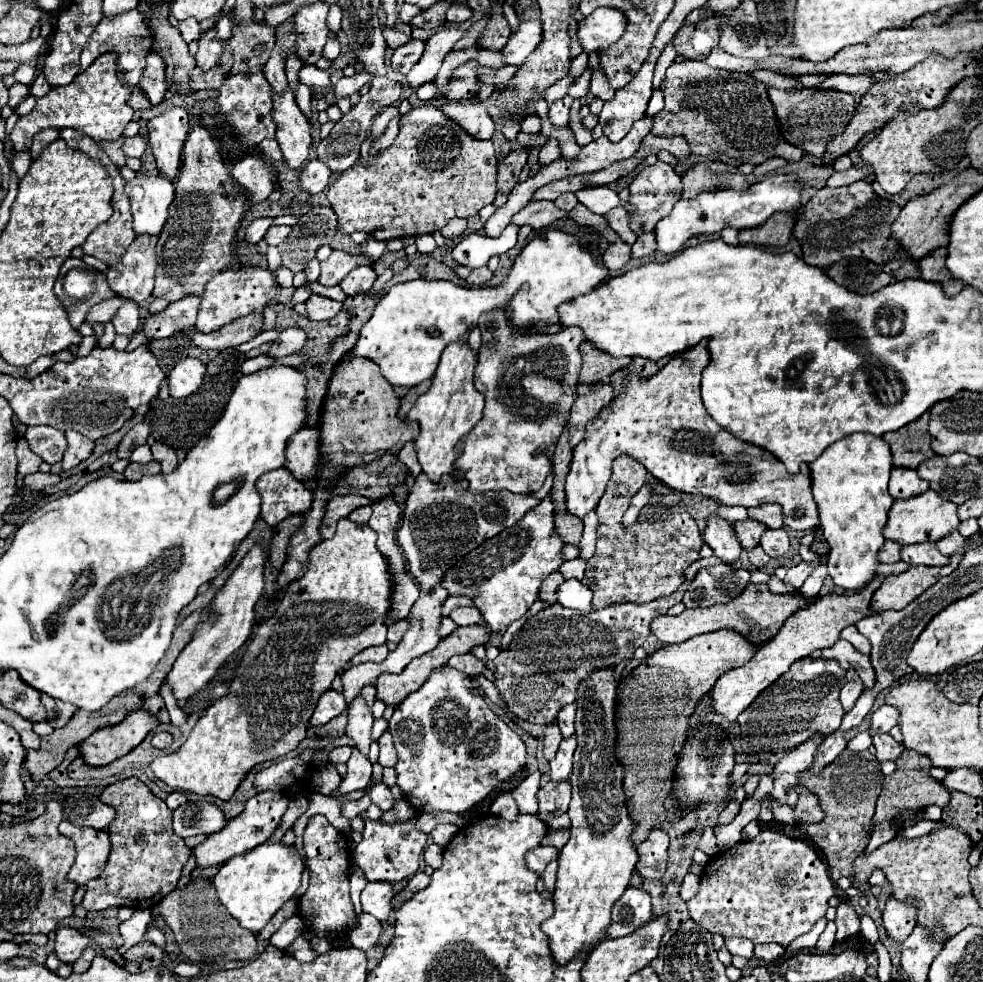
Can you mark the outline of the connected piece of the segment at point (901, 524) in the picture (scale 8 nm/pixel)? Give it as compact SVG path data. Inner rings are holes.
M926 490L924 494L906 498L906 500L894 500L888 516L888 524L884 528L884 536L890 540L900 540L902 544L916 544L916 542L938 542L950 532L954 532L960 526L958 520L958 506L950 500L944 500L934 490Z

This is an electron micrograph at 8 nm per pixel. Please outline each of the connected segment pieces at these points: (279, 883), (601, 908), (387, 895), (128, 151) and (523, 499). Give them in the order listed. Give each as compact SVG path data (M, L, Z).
M264 842L262 846L256 846L224 862L218 874L212 878L212 884L216 888L218 900L224 904L228 914L234 916L242 928L258 934L276 914L276 910L282 908L282 904L290 900L300 888L302 870L302 858L300 854L292 852L290 846L284 846L282 842Z
M608 668L594 672L590 680L580 684L580 696L576 702L578 748L574 752L574 768L570 774L570 840L558 856L558 880L552 894L556 912L540 926L550 940L552 960L558 966L568 964L574 956L598 946L608 936L610 910L628 888L638 860L636 846L630 842L634 824L628 816L622 792L622 766L614 756L614 672Z
M368 882L362 890L362 912L368 912L382 922L388 920L388 914L392 910L392 896L394 886L390 882Z
M142 136L126 138L122 150L124 150L124 156L126 156L126 158L132 158L132 156L134 156L134 158L140 158L140 156L144 154L144 150L146 150L146 140L144 140Z
M422 472L416 476L412 492L406 498L402 524L396 532L398 544L410 564L408 570L420 588L420 596L408 614L410 630L404 634L404 638L398 642L398 648L390 652L384 662L380 664L366 662L366 664L350 666L346 672L342 672L344 696L348 706L360 694L360 690L366 684L374 684L380 674L384 672L400 674L406 668L406 664L410 664L414 658L436 648L436 644L440 642L440 636L438 636L438 626L442 618L440 606L448 598L448 592L440 586L444 572L452 564L456 564L458 558L466 556L484 540L514 526L530 508L538 506L538 502L540 500L528 494L514 494L508 490L472 494L462 480L452 480L450 476L442 476L440 482L430 482Z

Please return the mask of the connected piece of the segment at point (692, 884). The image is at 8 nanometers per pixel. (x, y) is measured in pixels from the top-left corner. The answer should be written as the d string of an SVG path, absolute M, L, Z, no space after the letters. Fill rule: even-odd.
M686 874L686 878L684 878L684 882L682 882L682 888L680 888L680 898L682 900L692 900L696 894L698 894L698 890L700 890L700 876L698 874Z

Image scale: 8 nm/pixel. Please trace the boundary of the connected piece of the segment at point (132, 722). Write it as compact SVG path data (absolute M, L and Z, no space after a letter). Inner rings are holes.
M132 712L128 714L120 724L104 726L96 732L92 732L78 748L80 758L84 764L90 766L106 766L114 762L116 758L128 754L132 748L136 748L150 730L154 730L160 722L144 712Z

